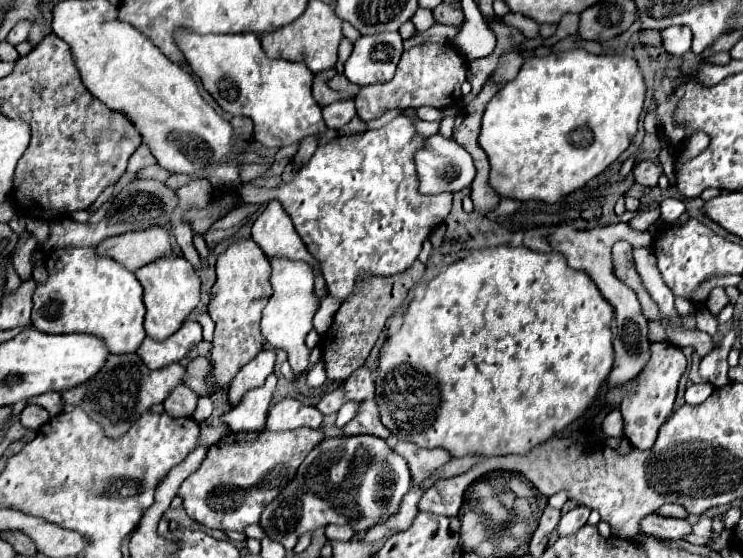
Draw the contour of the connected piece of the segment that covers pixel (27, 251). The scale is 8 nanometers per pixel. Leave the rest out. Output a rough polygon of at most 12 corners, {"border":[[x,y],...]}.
{"border":[[36,237],[16,245],[12,259],[20,279],[32,273],[30,257],[38,247]]}

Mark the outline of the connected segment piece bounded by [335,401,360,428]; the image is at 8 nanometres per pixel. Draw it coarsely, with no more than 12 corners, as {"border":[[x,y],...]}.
{"border":[[345,403],[336,416],[336,426],[343,428],[356,415],[360,403]]}

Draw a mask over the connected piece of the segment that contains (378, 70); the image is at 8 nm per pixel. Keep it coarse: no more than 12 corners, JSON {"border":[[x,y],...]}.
{"border":[[360,35],[344,63],[356,85],[394,77],[402,37]]}

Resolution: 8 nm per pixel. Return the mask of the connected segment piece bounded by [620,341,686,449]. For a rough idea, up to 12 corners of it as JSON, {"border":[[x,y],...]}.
{"border":[[650,345],[620,403],[624,437],[650,449],[686,369],[680,347]]}

